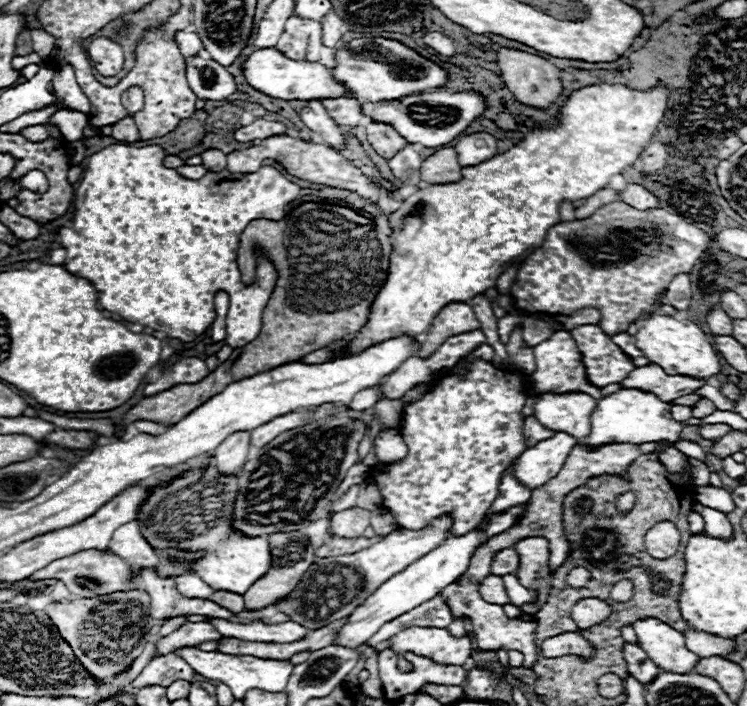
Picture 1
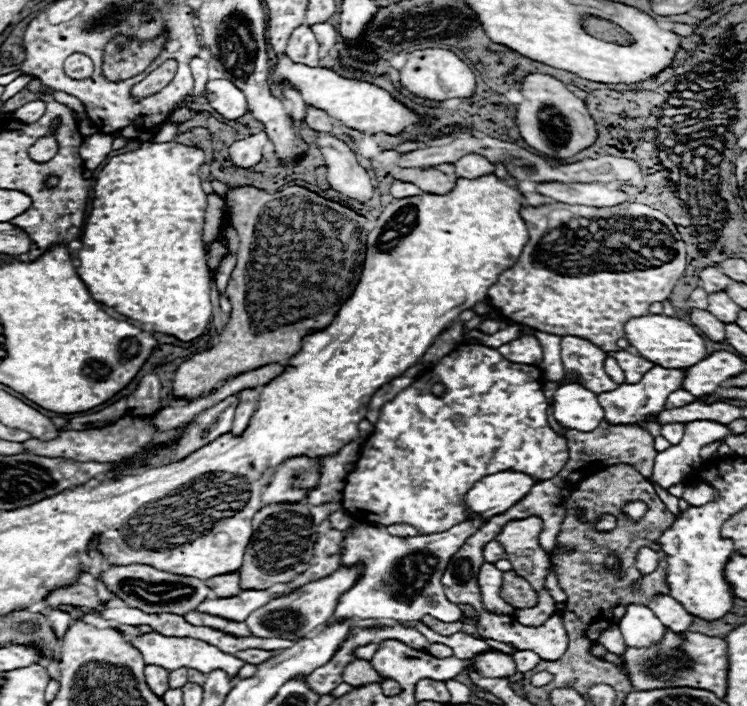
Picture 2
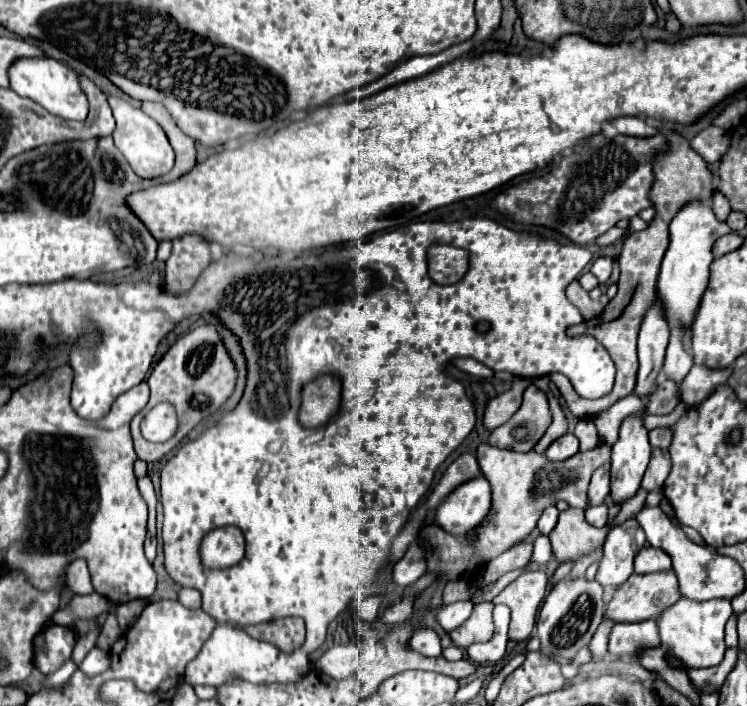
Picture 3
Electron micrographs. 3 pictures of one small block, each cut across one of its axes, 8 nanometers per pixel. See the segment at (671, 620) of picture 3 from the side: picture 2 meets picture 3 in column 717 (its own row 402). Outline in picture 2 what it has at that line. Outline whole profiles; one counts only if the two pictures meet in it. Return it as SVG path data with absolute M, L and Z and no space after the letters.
M654 366L640 382L620 384L616 390L604 392L602 396L598 396L600 406L604 408L604 420L610 424L638 424L640 428L644 428L654 438L660 436L662 424L658 424L654 418L666 410L664 408L666 398L668 398L668 394L672 394L674 390L680 388L682 378L684 378L684 370L670 370L670 368Z

